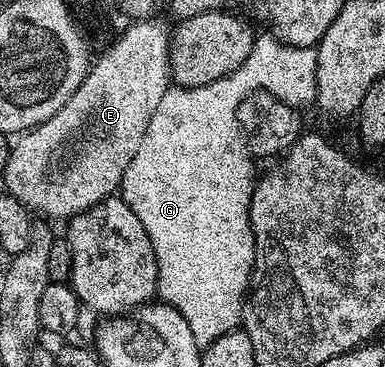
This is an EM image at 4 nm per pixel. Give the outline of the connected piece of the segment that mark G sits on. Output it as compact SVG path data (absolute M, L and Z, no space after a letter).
M264 32L256 37L245 64L229 72L229 76L221 76L221 80L197 88L172 85L165 96L161 96L161 104L157 104L157 112L153 112L145 136L141 136L137 156L133 156L129 168L125 168L121 197L133 212L137 212L137 220L141 220L145 232L149 232L157 256L158 297L185 316L185 324L189 324L193 340L197 340L201 348L213 344L213 340L225 336L225 332L240 329L243 320L243 299L251 284L255 259L249 204L257 173L253 155L237 124L237 108L245 96L271 84L267 82L283 82L281 97L291 106L303 108L306 102L314 103L317 88L315 50L309 46L287 46L274 34Z

